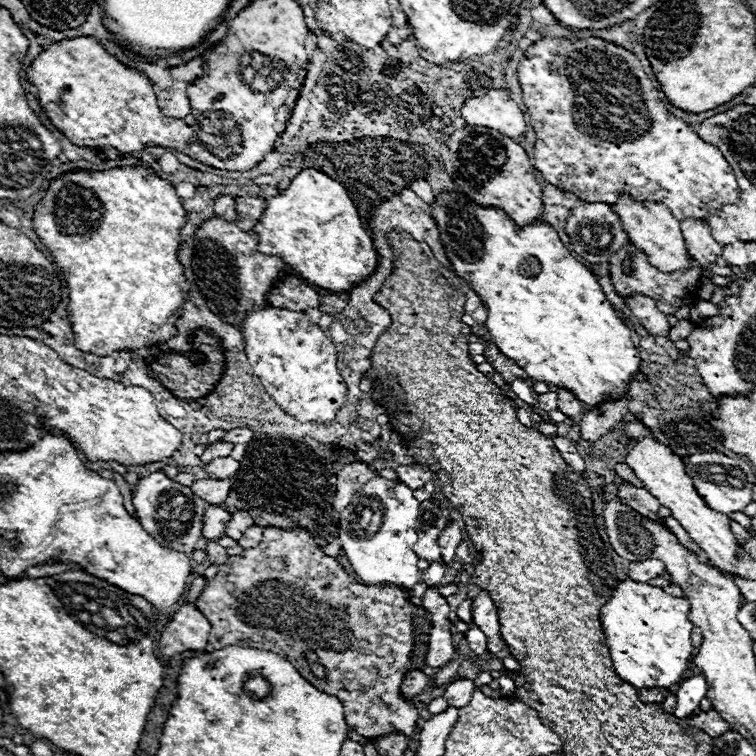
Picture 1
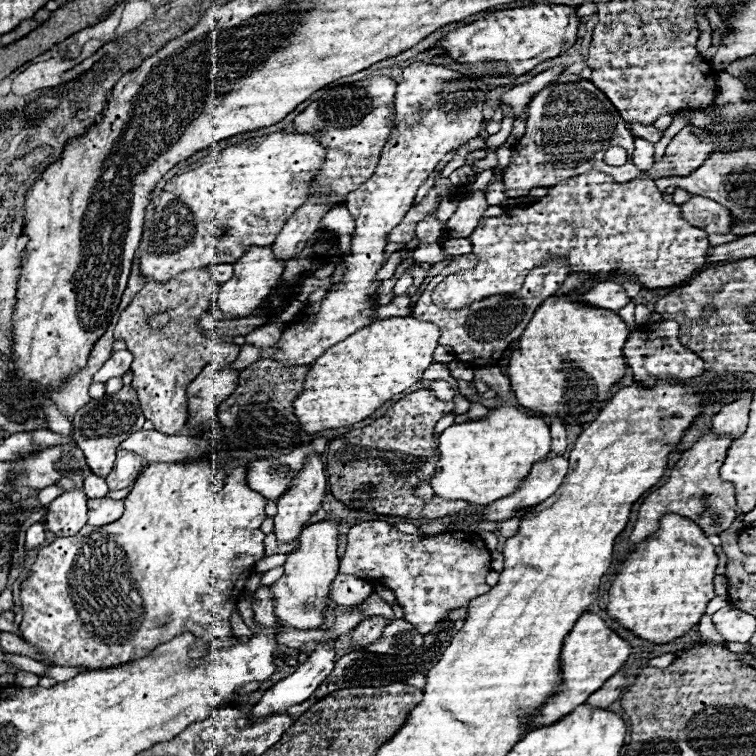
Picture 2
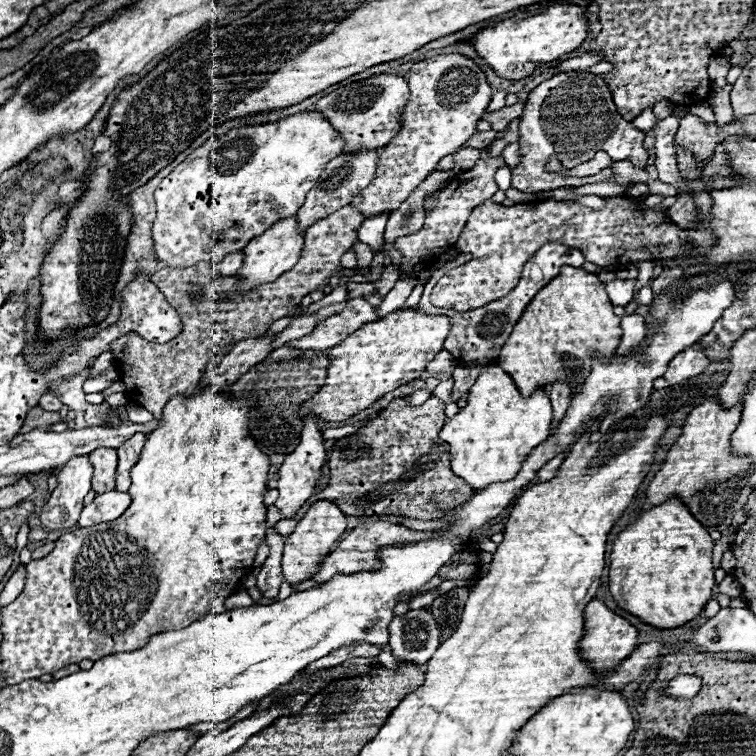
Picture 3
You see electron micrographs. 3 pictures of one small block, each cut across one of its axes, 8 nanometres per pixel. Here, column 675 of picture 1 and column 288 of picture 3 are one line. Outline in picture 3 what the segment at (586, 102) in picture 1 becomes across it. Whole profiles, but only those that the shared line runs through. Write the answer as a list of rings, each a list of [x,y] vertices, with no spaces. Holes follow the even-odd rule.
[[[304,110],[304,112],[298,112],[298,114],[292,114],[292,116],[286,116],[284,120],[278,120],[278,122],[268,122],[268,124],[256,124],[256,126],[240,126],[240,128],[232,128],[228,130],[226,134],[222,136],[210,136],[208,142],[200,148],[196,148],[184,162],[180,162],[156,188],[154,192],[154,198],[156,198],[156,210],[158,210],[158,216],[154,220],[154,228],[152,228],[152,236],[154,236],[154,248],[156,248],[156,258],[160,262],[164,262],[166,266],[192,266],[196,262],[220,262],[226,254],[232,254],[232,252],[238,252],[242,250],[254,236],[262,234],[264,230],[268,230],[274,222],[282,220],[282,218],[288,218],[288,216],[294,216],[302,202],[306,200],[306,194],[312,190],[312,186],[318,182],[322,170],[326,168],[326,164],[336,158],[338,154],[342,154],[344,150],[344,142],[342,142],[342,134],[338,130],[332,128],[330,120],[326,120],[320,112],[310,112],[310,110]]]

